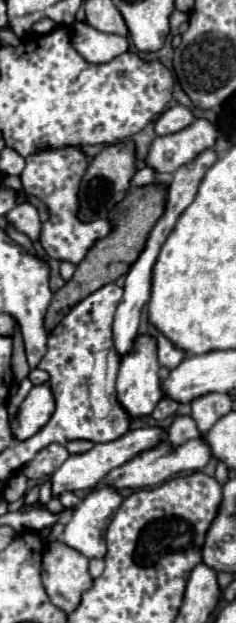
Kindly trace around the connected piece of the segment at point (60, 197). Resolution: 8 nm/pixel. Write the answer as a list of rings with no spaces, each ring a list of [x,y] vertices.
[[[63,148],[63,150],[43,150],[39,154],[27,156],[27,166],[21,172],[23,192],[33,194],[49,208],[49,222],[41,226],[39,242],[51,258],[69,260],[79,264],[87,250],[95,244],[95,240],[103,238],[109,232],[107,220],[93,220],[83,224],[77,220],[77,188],[81,176],[87,168],[87,156],[79,148]]]

